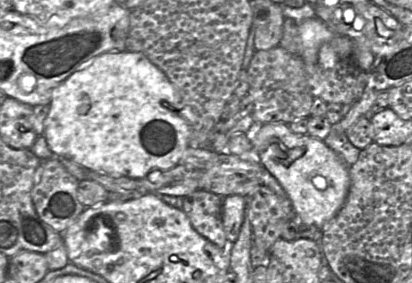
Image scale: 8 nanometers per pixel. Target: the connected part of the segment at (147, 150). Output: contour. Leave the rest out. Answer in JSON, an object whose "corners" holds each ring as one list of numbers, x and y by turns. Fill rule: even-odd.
{"corners":[[111,51,92,59,52,91,43,136,58,158,68,158,90,171,112,177,142,179,151,171,179,164,189,147,190,128,180,115,181,96,168,77,138,52]]}

